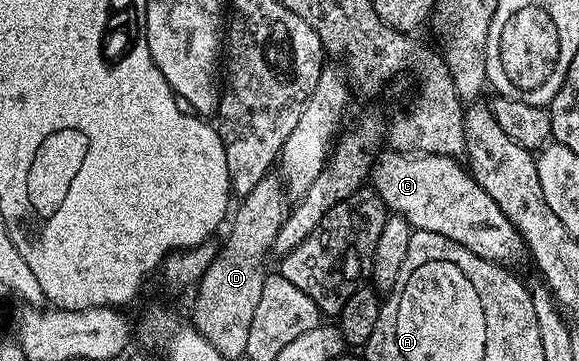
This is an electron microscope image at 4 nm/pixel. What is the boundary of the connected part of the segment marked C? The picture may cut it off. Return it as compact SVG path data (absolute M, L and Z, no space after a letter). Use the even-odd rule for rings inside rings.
M394 150L376 159L369 177L370 187L396 216L403 216L412 229L441 234L477 254L483 260L506 265L524 255L525 245L519 231L505 218L505 214L481 190L481 186L451 156L404 154Z

